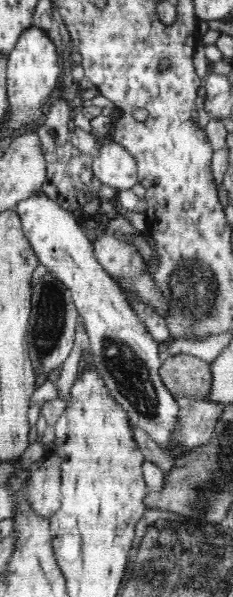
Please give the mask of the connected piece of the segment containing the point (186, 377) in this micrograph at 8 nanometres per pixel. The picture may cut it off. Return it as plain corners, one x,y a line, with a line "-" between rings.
183,353
172,356
161,364
160,377
176,399
183,395
196,397
197,400
204,399
212,385
210,364

